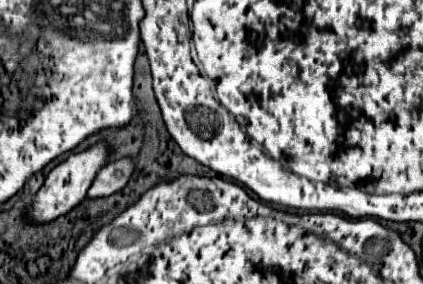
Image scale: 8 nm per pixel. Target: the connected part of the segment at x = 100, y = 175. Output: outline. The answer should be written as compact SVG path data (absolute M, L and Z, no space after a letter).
M129 158L107 164L97 172L97 178L93 180L91 190L87 192L87 198L105 198L119 192L129 182L131 172L133 172L133 162Z

